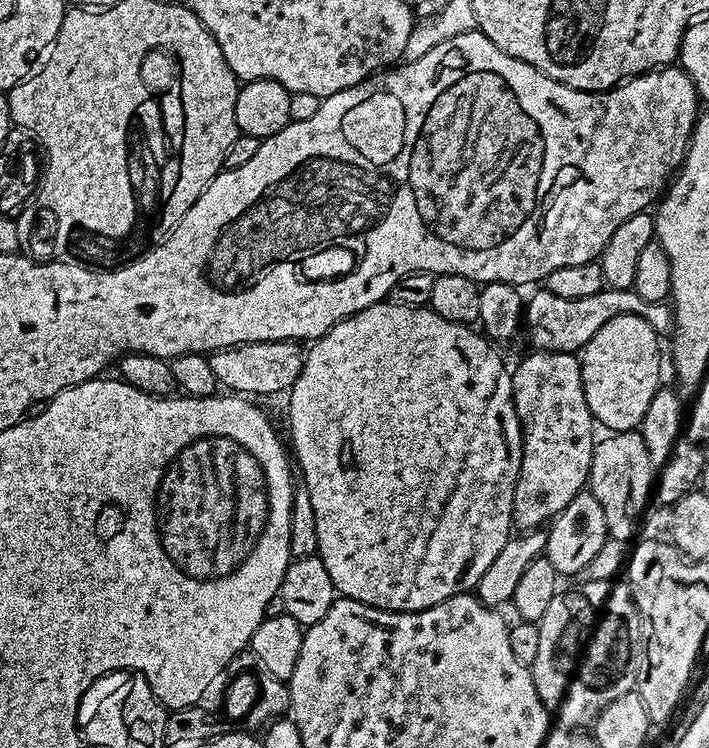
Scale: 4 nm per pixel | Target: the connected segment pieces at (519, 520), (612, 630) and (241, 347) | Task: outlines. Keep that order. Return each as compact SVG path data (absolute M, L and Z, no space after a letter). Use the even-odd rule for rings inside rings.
M539 350L529 351L529 356L521 362L517 368L511 369L512 373L512 401L516 407L516 413L520 419L520 432L524 436L524 449L522 450L522 462L516 475L516 485L514 486L514 502L512 503L512 522L520 530L536 530L547 525L552 517L558 515L578 493L585 491L588 483L588 471L590 470L590 458L592 457L592 446L594 435L594 421L590 414L590 406L586 406L586 394L582 390L582 370L579 359L571 352L542 352Z
M615 579L577 583L577 588L556 595L538 622L540 641L538 658L534 658L530 666L532 681L548 715L554 718L557 725L569 730L587 729L598 718L600 711L614 702L614 698L622 698L622 694L636 687L640 661L640 619L627 583L616 583Z
M295 340L250 342L220 348L208 356L208 361L221 389L232 394L247 394L252 398L260 398L256 396L272 396L275 392L287 393L302 370L304 354L305 349Z

